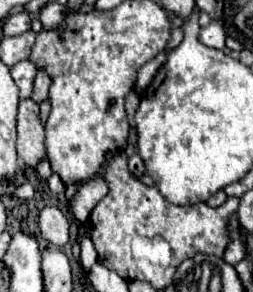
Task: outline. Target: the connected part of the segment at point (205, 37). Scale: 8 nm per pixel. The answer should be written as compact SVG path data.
M212 20L208 26L200 28L200 32L198 32L198 40L200 40L202 44L206 44L206 46L210 46L210 48L218 48L218 50L224 50L224 48L226 48L224 38L226 38L226 36L224 36L224 28L222 28L222 24L216 22L216 20Z

